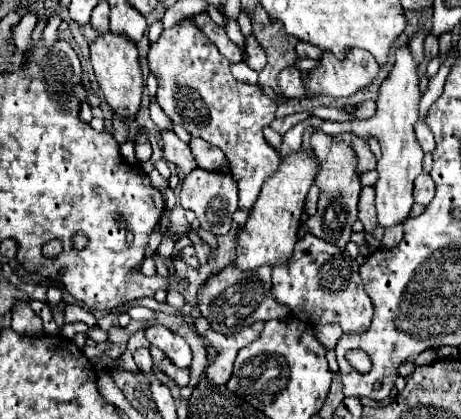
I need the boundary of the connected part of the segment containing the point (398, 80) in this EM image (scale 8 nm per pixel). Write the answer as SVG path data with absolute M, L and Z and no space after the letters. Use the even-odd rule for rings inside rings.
M404 43L402 47L396 49L396 63L390 71L390 75L380 83L378 97L376 97L376 115L370 117L368 121L348 121L348 123L332 123L332 121L322 121L322 119L308 119L308 125L314 129L322 129L330 135L338 133L356 133L360 139L370 141L376 139L382 149L382 157L378 159L376 171L378 171L378 181L376 181L376 211L378 211L378 225L382 227L392 227L396 223L402 223L410 209L412 209L412 183L414 179L422 173L422 147L416 139L414 125L418 121L418 103L422 97L422 91L418 87L420 77L418 77L418 63L412 57L410 45Z

